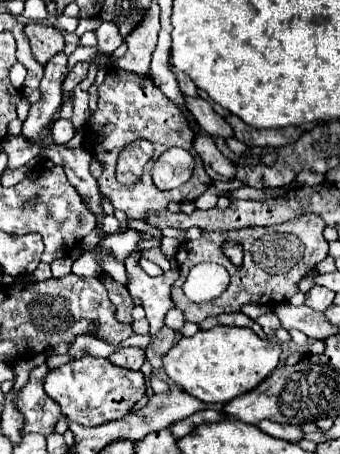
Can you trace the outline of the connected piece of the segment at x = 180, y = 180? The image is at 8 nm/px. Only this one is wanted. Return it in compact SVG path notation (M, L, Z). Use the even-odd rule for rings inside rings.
M169 148L153 164L153 184L162 191L179 187L191 178L194 166L195 161L189 151Z

